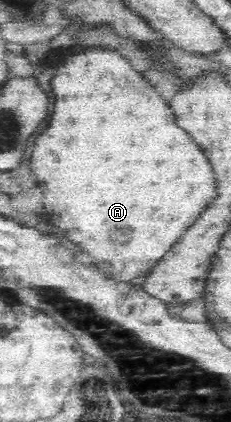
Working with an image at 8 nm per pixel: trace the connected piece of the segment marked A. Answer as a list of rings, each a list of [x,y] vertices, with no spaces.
[[[89,46],[75,55],[56,55],[53,58],[56,62],[53,65],[59,65],[59,71],[53,79],[53,91],[57,95],[55,113],[45,133],[41,133],[35,141],[33,157],[31,157],[31,173],[37,177],[37,185],[43,191],[42,213],[49,215],[51,223],[65,233],[65,238],[79,245],[81,251],[89,255],[91,261],[95,261],[95,269],[103,269],[105,277],[111,278],[111,281],[132,283],[136,282],[135,279],[144,278],[143,275],[149,272],[147,269],[151,269],[151,265],[155,265],[155,261],[159,261],[167,253],[167,249],[171,249],[177,237],[181,237],[183,231],[189,229],[191,221],[195,221],[195,217],[207,207],[207,201],[215,197],[215,181],[213,181],[213,173],[211,173],[211,165],[207,157],[201,153],[199,146],[191,141],[191,137],[187,137],[187,133],[183,133],[175,125],[175,117],[171,109],[165,105],[159,93],[153,91],[149,83],[145,83],[148,80],[139,75],[141,72],[135,71],[123,56],[111,51],[103,51],[101,47]]]

